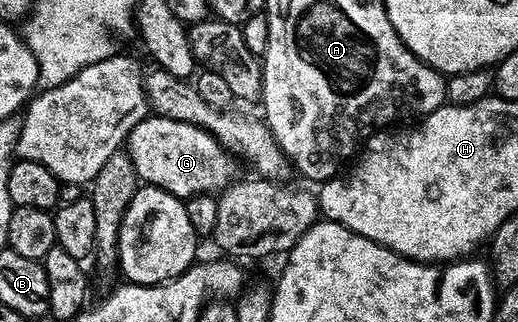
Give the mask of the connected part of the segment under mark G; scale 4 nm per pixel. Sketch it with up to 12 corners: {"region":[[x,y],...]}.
{"region":[[148,114],[125,153],[144,184],[184,201],[236,182],[205,129]]}

